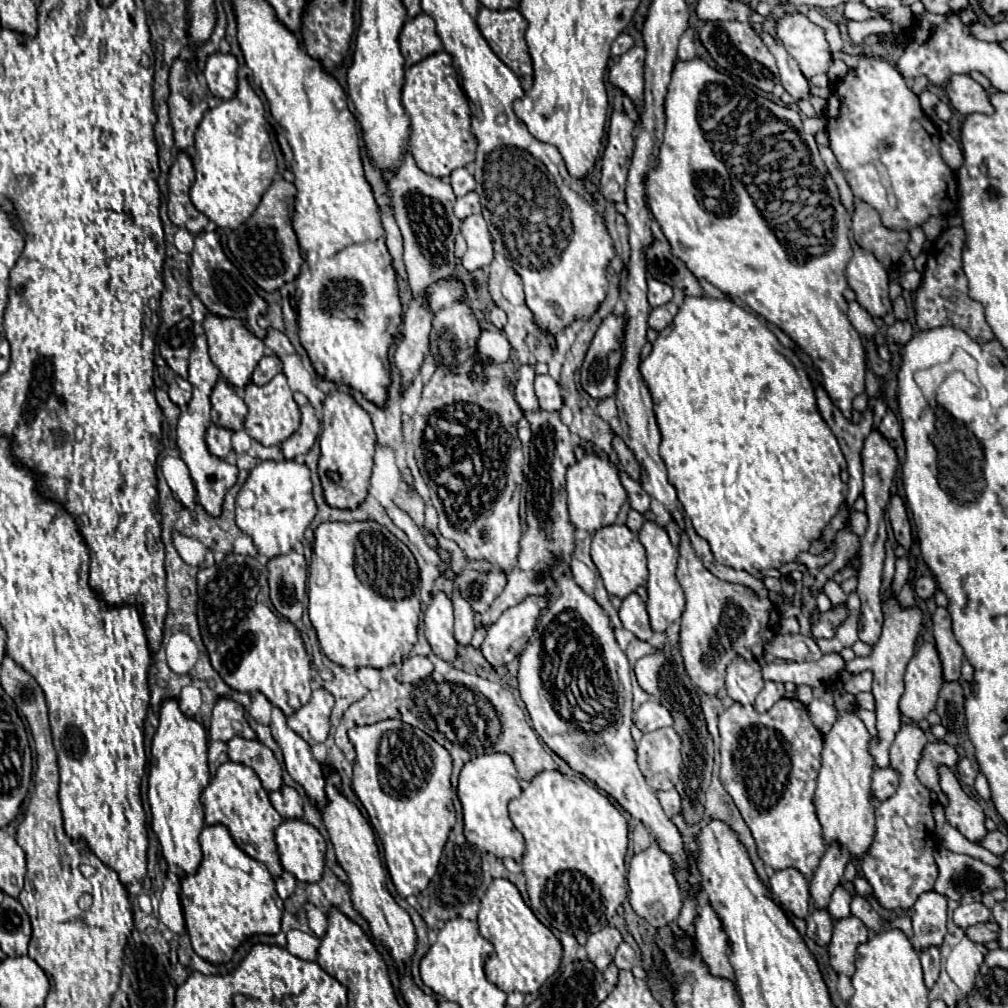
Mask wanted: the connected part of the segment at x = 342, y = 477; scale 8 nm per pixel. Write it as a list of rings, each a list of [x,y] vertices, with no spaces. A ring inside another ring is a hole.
[[[331,392],[321,410],[321,456],[319,456],[319,478],[323,498],[327,506],[339,510],[353,510],[367,498],[373,454],[375,454],[375,432],[367,412],[345,392]]]

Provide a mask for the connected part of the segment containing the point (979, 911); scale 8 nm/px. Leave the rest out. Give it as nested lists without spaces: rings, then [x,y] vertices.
[[[981,902],[959,904],[953,912],[953,922],[963,930],[967,930],[969,926],[975,926],[979,922],[987,922],[989,918],[991,918],[991,910]]]

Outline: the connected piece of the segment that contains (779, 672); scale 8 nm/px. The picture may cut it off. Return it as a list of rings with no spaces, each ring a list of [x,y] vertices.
[[[831,652],[825,654],[817,662],[785,662],[785,664],[765,664],[763,678],[773,682],[793,682],[793,684],[807,684],[811,688],[823,686],[835,672],[845,668],[845,660],[841,654]]]

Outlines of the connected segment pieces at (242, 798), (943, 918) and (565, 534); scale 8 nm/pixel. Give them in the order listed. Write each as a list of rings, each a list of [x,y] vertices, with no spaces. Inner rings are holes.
[[[231,760],[221,764],[213,782],[203,790],[201,802],[205,806],[207,824],[225,824],[235,844],[245,854],[263,862],[273,878],[279,878],[283,874],[283,866],[279,862],[279,852],[275,844],[275,828],[283,822],[283,818],[271,806],[267,790],[261,786],[259,776],[249,766]]]
[[[929,890],[917,898],[913,906],[913,946],[915,950],[921,950],[931,944],[941,944],[945,936],[945,924],[947,924],[947,898],[943,894],[937,894],[935,890]]]
[[[535,410],[525,414],[531,424],[533,438],[529,444],[531,450],[531,472],[527,476],[527,532],[521,536],[521,554],[517,556],[517,566],[509,572],[507,586],[503,594],[491,604],[491,608],[481,616],[475,616],[477,624],[493,624],[503,610],[521,602],[527,594],[545,594],[557,578],[569,574],[569,566],[575,550],[575,526],[569,522],[567,498],[565,498],[565,472],[567,466],[575,462],[573,454],[573,436],[569,428],[561,422],[559,412]]]

